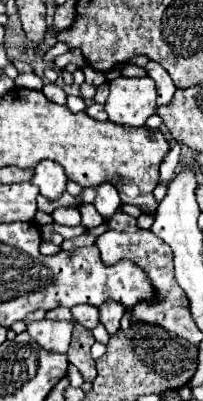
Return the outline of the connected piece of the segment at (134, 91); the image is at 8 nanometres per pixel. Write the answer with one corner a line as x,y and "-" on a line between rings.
114,78
104,104
108,120
122,126
144,126
156,112
156,86
152,78

